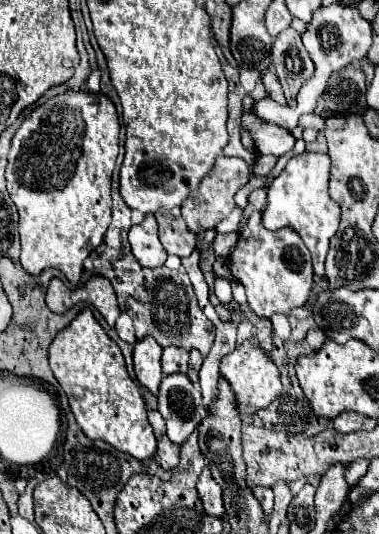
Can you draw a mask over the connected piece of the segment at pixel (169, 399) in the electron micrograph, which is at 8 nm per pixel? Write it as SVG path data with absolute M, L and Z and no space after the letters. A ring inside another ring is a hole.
M183 373L165 375L157 399L159 413L167 423L167 437L177 445L181 445L207 415L201 403L201 391L197 391Z

